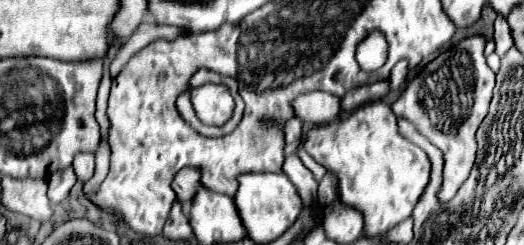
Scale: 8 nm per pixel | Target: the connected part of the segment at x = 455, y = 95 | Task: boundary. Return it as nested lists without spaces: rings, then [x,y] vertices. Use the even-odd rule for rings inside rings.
[[[471,36],[461,40],[461,52],[449,50],[439,54],[433,62],[427,64],[415,80],[409,82],[399,100],[391,106],[397,118],[409,120],[423,136],[427,136],[437,148],[445,152],[443,168],[443,186],[439,192],[441,202],[449,202],[461,184],[467,180],[477,154],[475,132],[483,118],[487,116],[489,102],[493,96],[495,74],[487,66],[485,56],[485,38]]]

